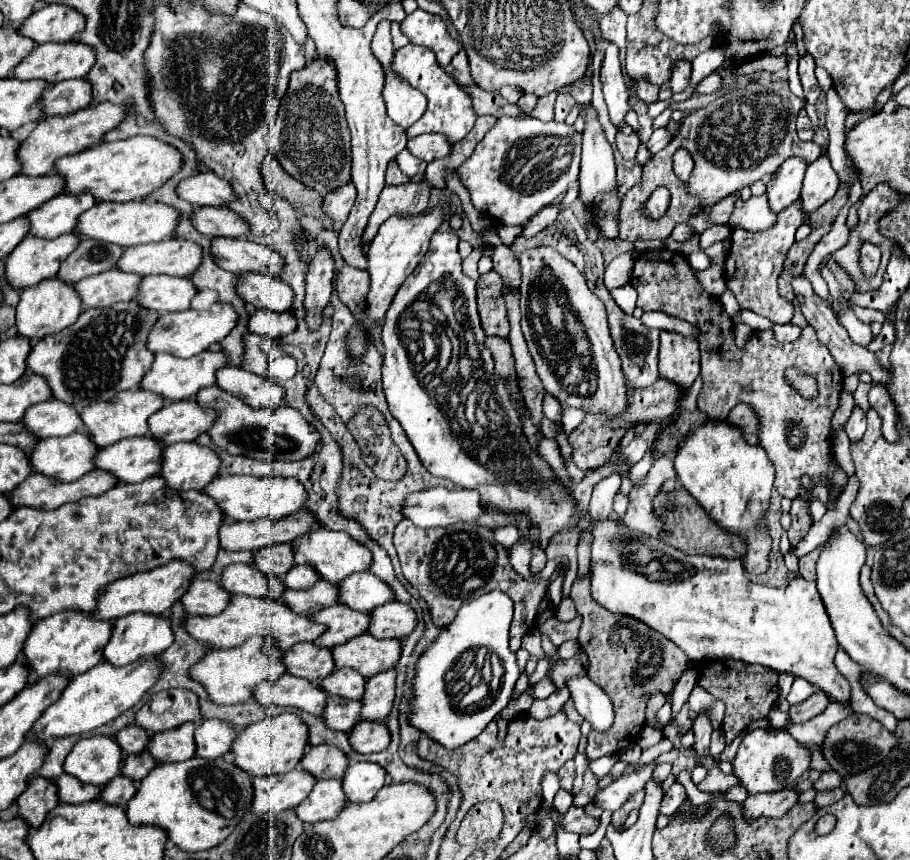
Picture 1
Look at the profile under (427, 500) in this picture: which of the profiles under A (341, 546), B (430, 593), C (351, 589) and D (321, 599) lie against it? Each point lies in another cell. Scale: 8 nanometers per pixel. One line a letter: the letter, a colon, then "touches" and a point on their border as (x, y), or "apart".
A: apart
B: touches (436, 526)
C: apart
D: apart

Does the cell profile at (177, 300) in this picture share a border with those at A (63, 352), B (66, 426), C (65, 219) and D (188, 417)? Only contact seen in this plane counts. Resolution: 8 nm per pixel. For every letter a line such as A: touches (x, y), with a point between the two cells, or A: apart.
A: touches (147, 307)
B: apart
C: apart
D: apart

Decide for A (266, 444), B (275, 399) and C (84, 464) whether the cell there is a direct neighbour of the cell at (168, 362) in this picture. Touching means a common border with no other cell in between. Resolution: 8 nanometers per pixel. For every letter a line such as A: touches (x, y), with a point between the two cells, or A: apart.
A: touches (203, 388)
B: touches (218, 371)
C: apart

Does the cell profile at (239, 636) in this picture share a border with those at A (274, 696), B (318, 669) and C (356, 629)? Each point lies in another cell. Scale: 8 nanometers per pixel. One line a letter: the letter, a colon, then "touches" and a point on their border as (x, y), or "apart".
A: apart
B: touches (298, 643)
C: touches (319, 623)

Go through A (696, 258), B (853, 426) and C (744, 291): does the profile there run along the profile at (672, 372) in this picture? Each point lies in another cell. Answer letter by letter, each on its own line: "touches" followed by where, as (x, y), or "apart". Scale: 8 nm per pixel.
A: apart
B: apart
C: apart

